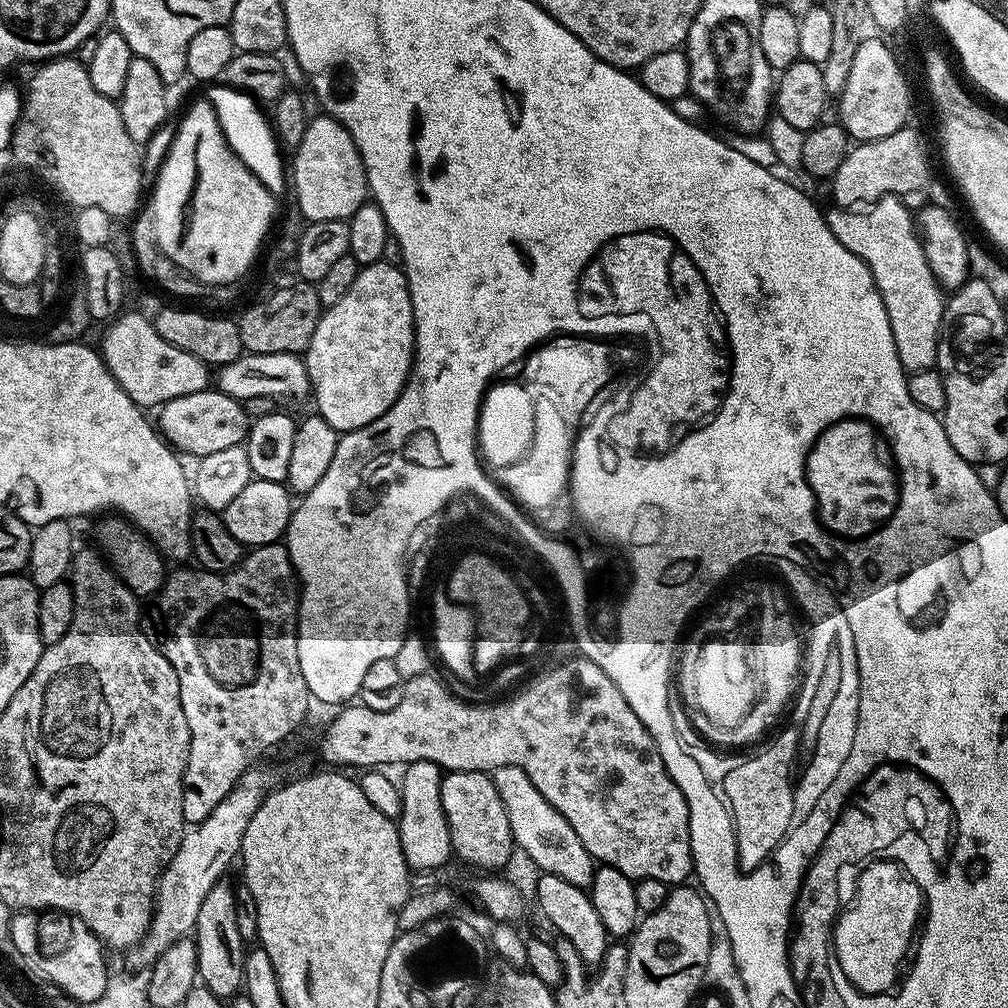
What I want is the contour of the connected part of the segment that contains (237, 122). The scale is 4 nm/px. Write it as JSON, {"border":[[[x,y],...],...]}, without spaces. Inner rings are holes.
{"border":[[[214,84],[209,88],[211,89],[206,93],[206,99],[215,110],[228,145],[235,150],[241,162],[266,186],[268,192],[279,196],[284,190],[284,184],[286,188],[286,166],[285,163],[284,166],[282,164],[280,144],[265,113],[263,116],[257,101],[248,93],[229,88],[225,84]]]}

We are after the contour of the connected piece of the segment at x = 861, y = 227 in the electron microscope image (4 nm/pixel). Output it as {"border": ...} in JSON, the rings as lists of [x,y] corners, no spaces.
{"border":[[[890,195],[863,210],[832,206],[827,209],[826,219],[834,238],[838,238],[850,254],[858,254],[858,258],[870,266],[870,274],[874,274],[874,282],[890,318],[898,358],[905,373],[911,374],[936,368],[946,292],[930,270],[913,213],[908,213],[903,202],[899,195]]]}

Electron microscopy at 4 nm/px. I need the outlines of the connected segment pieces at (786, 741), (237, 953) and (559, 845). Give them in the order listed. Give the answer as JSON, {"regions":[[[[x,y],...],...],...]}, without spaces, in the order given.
{"regions":[[[[786,728],[762,753],[753,753],[750,764],[734,770],[726,782],[734,810],[740,812],[736,816],[741,816],[743,821],[735,826],[738,846],[743,853],[738,863],[742,872],[756,871],[787,836],[793,812],[794,766],[801,746],[799,729]]],[[[227,879],[219,880],[206,894],[202,907],[198,909],[198,922],[194,929],[194,943],[196,946],[196,975],[199,983],[208,988],[215,996],[231,998],[241,991],[244,983],[244,954],[246,942],[242,934],[238,934],[238,918],[236,917],[236,888],[228,885]]],[[[502,766],[491,773],[494,786],[498,790],[498,798],[502,798],[502,806],[506,806],[506,818],[510,818],[510,830],[517,849],[520,848],[540,867],[541,873],[558,878],[566,878],[566,882],[574,882],[574,886],[587,889],[592,883],[594,861],[592,855],[582,846],[582,838],[574,834],[570,822],[538,794],[538,786],[530,780],[526,770],[518,766]]]]}

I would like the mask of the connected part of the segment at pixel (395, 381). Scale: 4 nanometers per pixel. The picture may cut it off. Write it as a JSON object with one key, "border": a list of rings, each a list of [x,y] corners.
{"border":[[[387,262],[363,265],[358,278],[354,278],[354,286],[350,286],[349,292],[339,302],[334,302],[334,306],[323,309],[318,326],[314,330],[314,338],[310,338],[310,346],[306,353],[306,363],[308,365],[308,377],[312,383],[311,395],[314,397],[314,400],[316,396],[315,411],[323,420],[330,422],[330,426],[338,434],[365,428],[370,422],[382,418],[382,414],[386,414],[386,410],[390,410],[390,406],[394,406],[394,402],[400,397],[400,391],[404,389],[404,383],[408,381],[408,373],[412,370],[412,357],[415,351],[416,323],[412,317],[412,299],[408,289],[408,277],[404,275],[397,265]]]}

